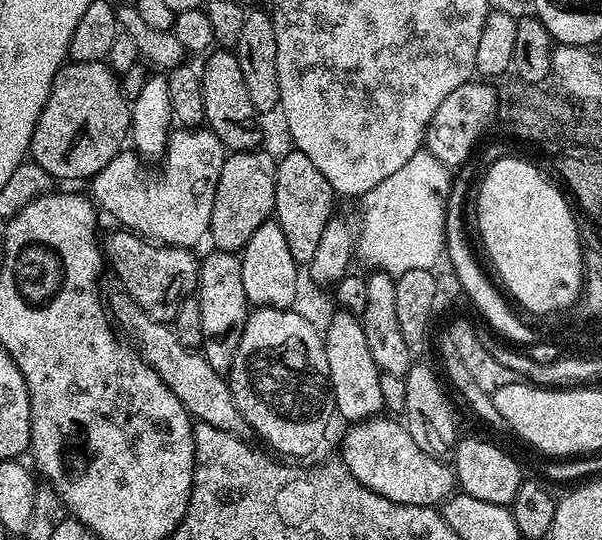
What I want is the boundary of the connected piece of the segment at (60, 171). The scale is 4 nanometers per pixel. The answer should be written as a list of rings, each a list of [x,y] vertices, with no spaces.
[[[68,61],[57,72],[51,85],[49,96],[45,100],[45,108],[33,128],[31,137],[30,161],[35,162],[52,179],[84,178],[90,180],[95,177],[109,160],[113,160],[124,149],[123,141],[128,141],[131,133],[131,102],[123,93],[120,79],[114,70],[101,62],[72,62]]]

